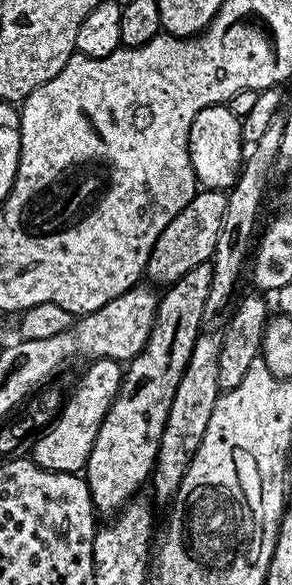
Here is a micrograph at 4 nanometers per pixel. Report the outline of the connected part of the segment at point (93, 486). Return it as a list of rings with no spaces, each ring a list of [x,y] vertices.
[[[205,264],[190,268],[179,280],[171,283],[168,290],[159,299],[156,307],[156,323],[148,337],[148,342],[138,352],[138,356],[127,363],[124,381],[116,394],[112,407],[106,412],[106,420],[102,420],[102,428],[98,428],[98,440],[94,440],[94,448],[88,457],[88,464],[82,471],[82,477],[88,483],[88,491],[92,497],[92,507],[97,515],[115,516],[122,507],[131,502],[140,485],[147,483],[156,467],[158,444],[162,440],[162,428],[166,428],[166,416],[170,416],[170,400],[174,400],[174,388],[178,388],[178,380],[182,380],[182,372],[186,368],[186,360],[190,360],[190,348],[194,348],[194,340],[201,334],[200,321],[206,318],[206,292],[210,288],[212,267]]]

